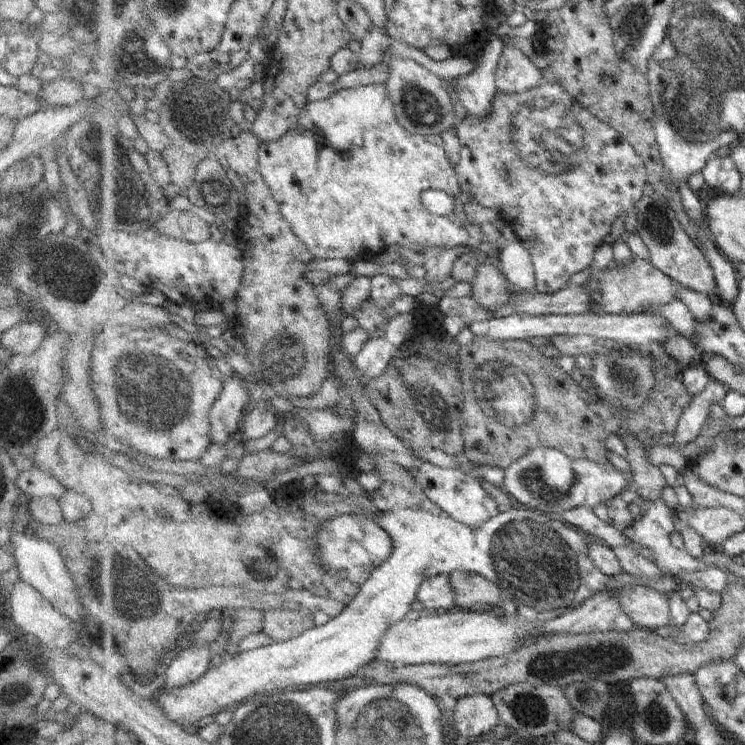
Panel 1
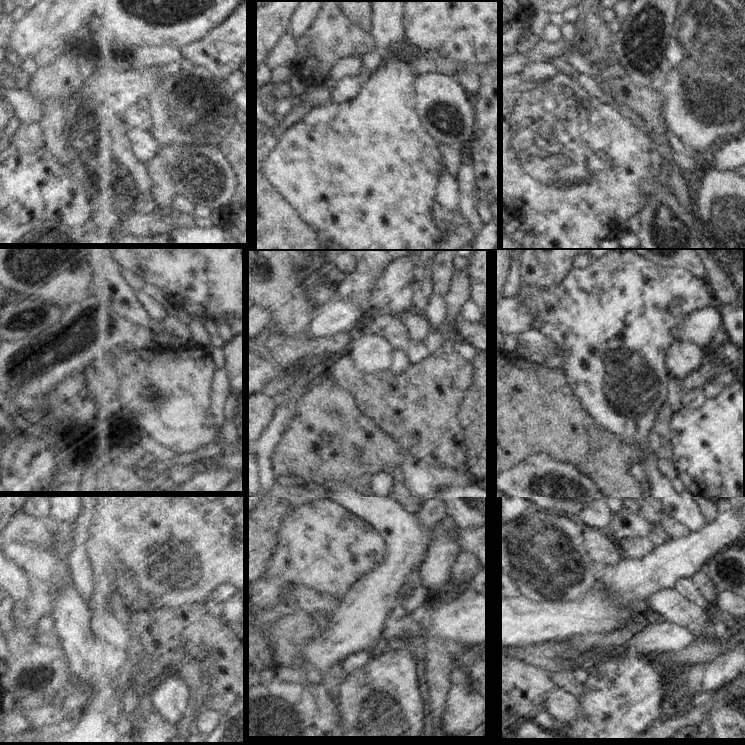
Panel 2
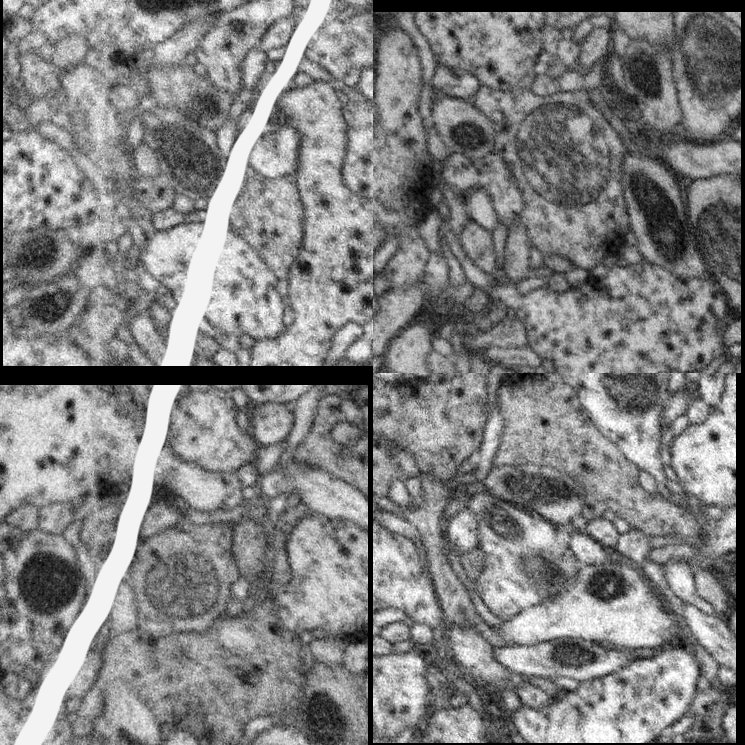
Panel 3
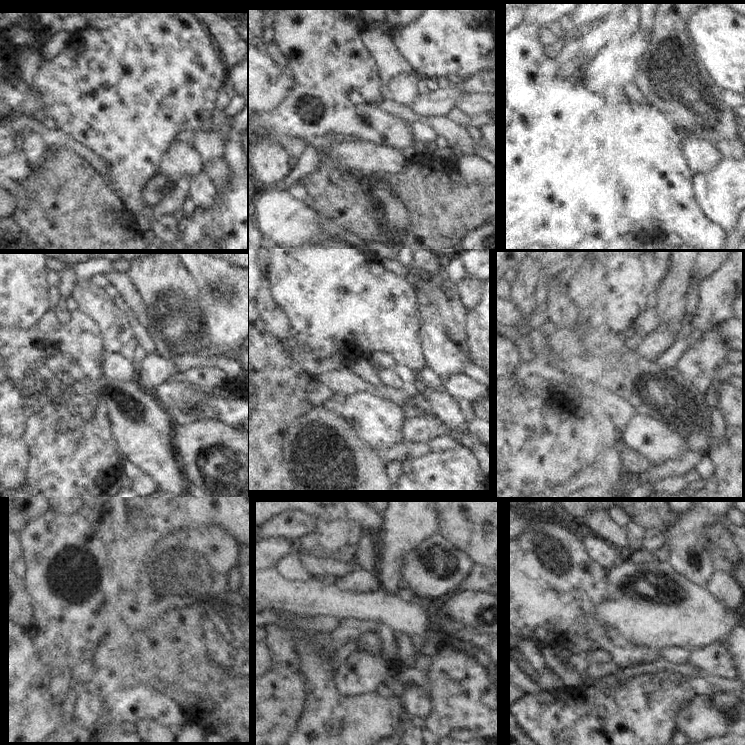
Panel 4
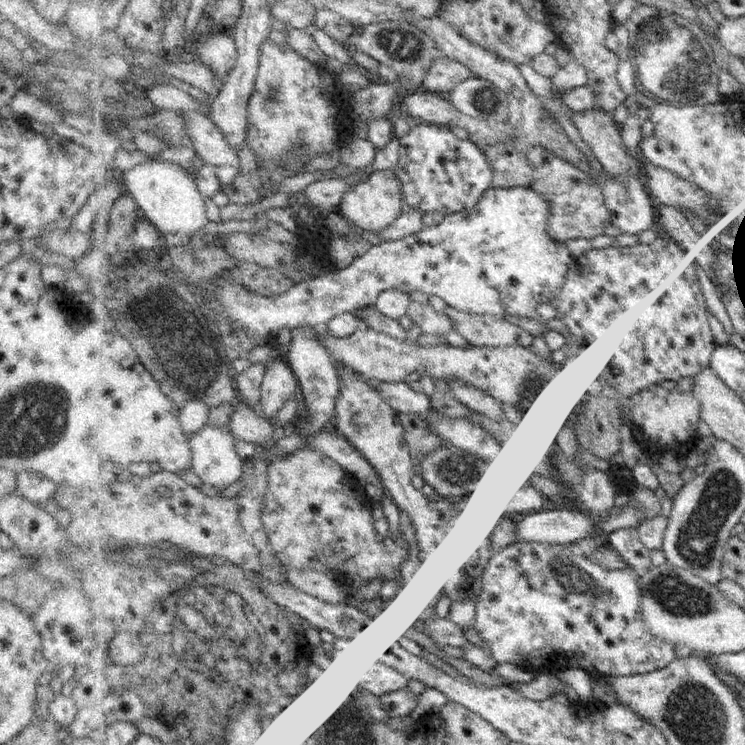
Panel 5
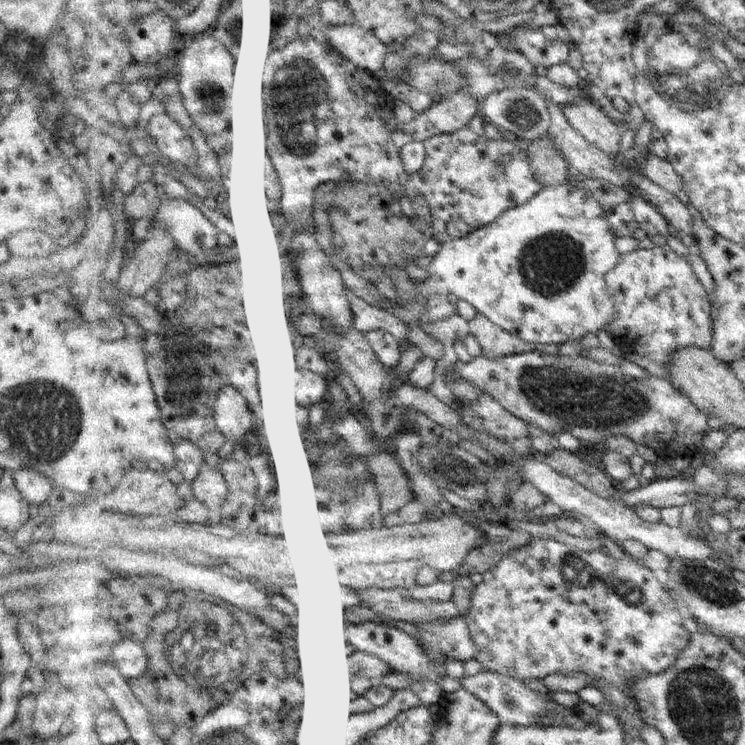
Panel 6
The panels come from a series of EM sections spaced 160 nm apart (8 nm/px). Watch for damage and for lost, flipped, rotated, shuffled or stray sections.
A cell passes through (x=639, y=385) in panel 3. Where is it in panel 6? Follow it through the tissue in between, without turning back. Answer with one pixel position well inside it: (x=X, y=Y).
(x=661, y=307)

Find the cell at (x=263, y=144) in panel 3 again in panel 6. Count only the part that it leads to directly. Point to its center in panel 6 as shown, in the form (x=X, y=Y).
(x=173, y=139)

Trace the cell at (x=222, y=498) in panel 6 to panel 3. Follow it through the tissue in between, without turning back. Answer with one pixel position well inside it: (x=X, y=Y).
(x=205, y=427)

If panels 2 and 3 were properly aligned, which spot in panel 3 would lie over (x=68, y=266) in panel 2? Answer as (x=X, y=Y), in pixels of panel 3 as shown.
(x=64, y=261)

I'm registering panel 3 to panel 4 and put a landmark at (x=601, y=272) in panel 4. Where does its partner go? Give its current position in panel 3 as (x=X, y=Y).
(x=106, y=12)

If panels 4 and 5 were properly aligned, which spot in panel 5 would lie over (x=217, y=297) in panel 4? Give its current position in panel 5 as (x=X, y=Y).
(x=707, y=37)

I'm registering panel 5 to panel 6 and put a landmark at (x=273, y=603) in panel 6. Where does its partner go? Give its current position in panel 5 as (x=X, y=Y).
(x=286, y=593)

